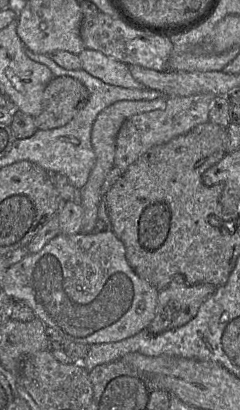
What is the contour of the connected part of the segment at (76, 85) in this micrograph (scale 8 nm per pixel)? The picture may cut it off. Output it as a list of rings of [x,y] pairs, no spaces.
[[[55,76],[44,90],[42,112],[34,118],[37,129],[66,125],[86,105],[88,97],[87,88],[77,79]]]

